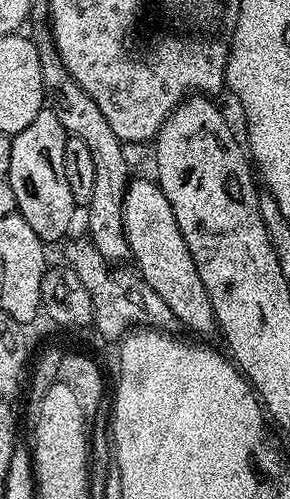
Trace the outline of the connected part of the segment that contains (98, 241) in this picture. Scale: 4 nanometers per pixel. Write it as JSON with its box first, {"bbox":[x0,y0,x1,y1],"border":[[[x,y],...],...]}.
{"bbox":[34,28,130,262],"border":[[[47,28],[38,30],[37,33],[34,33],[34,40],[40,47],[42,83],[46,90],[47,104],[54,111],[54,115],[58,115],[58,119],[68,135],[82,139],[82,143],[86,143],[90,155],[94,159],[94,196],[90,198],[90,203],[86,207],[86,213],[88,213],[87,236],[108,262],[127,262],[130,254],[122,219],[122,207],[128,190],[130,174],[128,174],[128,157],[124,154],[125,142],[120,141],[118,135],[114,135],[110,123],[106,123],[106,117],[102,115],[102,111],[98,111],[98,105],[90,99],[90,95],[86,95],[86,91],[82,91],[82,87],[78,87],[78,83],[70,75],[70,71],[66,71],[62,59],[56,54],[56,48],[51,43],[49,30]]]}

